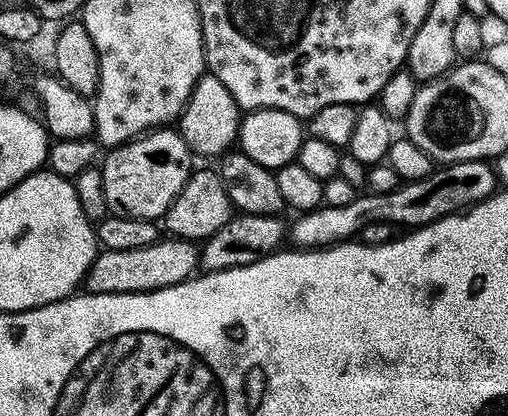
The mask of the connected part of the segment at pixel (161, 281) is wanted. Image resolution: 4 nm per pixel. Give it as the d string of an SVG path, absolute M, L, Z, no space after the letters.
M160 237L145 248L128 248L126 252L100 249L85 279L89 294L144 294L186 282L200 269L200 247L192 239Z

